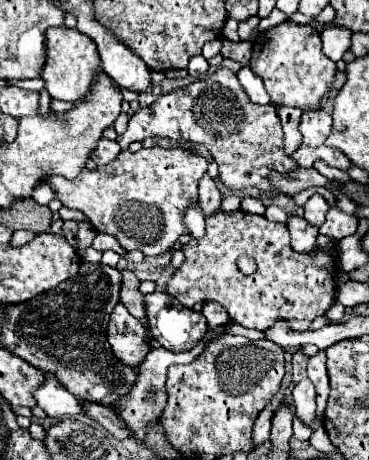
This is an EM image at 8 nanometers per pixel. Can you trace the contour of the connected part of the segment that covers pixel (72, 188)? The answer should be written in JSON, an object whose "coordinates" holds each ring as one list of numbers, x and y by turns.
{"coordinates":[[151,146,151,148,141,148,139,152,121,150,121,154,107,166,99,166,95,170,83,168,79,172,79,178,69,180,53,174,45,182,55,190,55,198,61,200,63,206,81,210,97,232,115,236,125,250,141,250,147,256,157,256,171,250,173,244,179,240,179,236,187,234,187,228,181,222,183,206,187,206,191,198,197,198,197,186,205,172,207,172,207,160,191,150]]}

